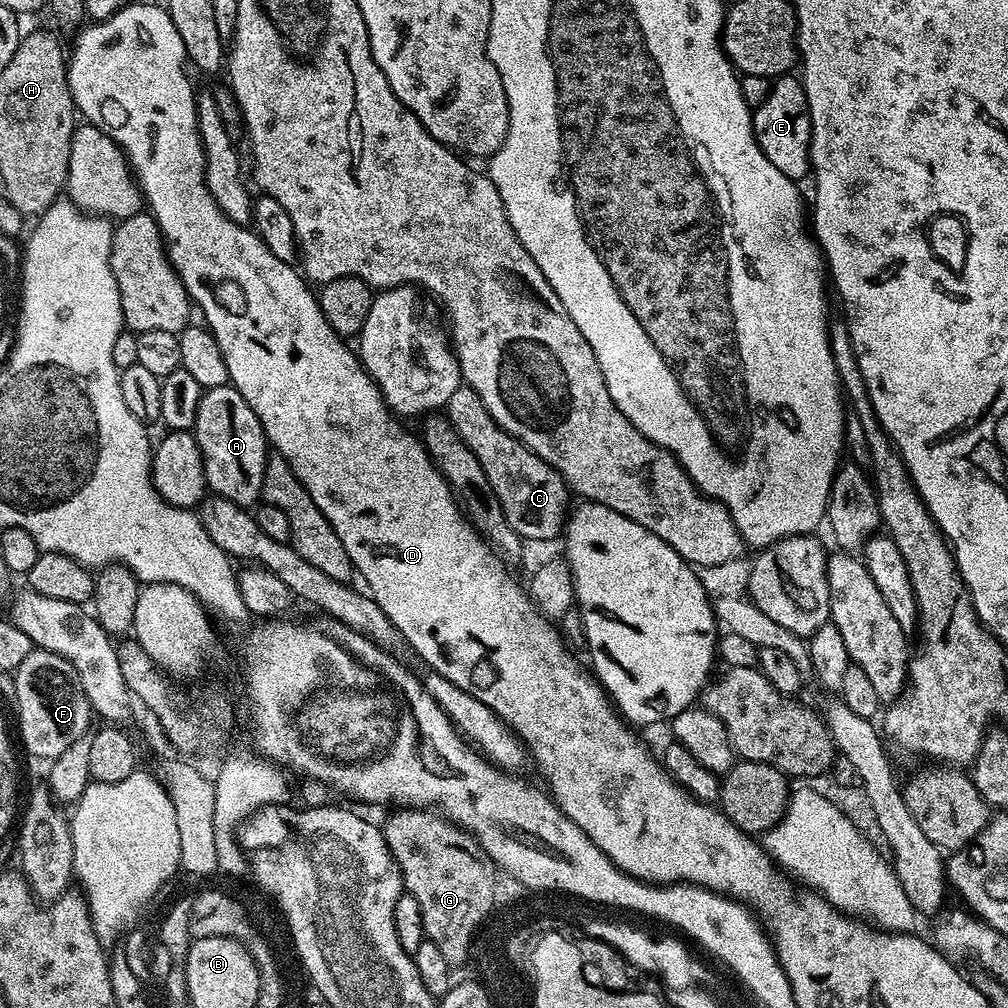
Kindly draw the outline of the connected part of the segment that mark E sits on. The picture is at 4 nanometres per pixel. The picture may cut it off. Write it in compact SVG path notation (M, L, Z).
M795 75L777 76L771 81L766 98L752 113L752 125L758 146L786 178L793 182L809 179L812 172L812 123L804 85Z

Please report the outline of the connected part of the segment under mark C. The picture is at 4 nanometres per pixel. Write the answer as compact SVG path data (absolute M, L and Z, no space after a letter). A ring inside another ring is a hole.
M461 386L454 390L446 405L446 415L462 442L482 464L508 525L525 541L552 540L555 536L557 539L570 515L570 489L562 474L538 458L538 454L531 452L518 438L502 430L474 389Z

